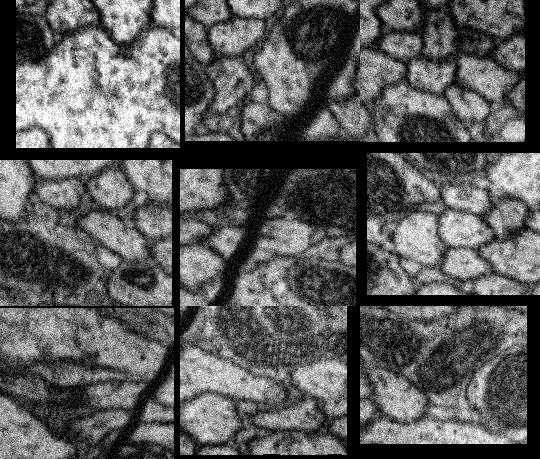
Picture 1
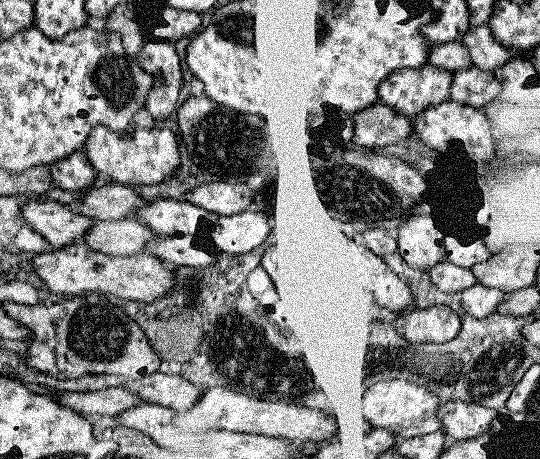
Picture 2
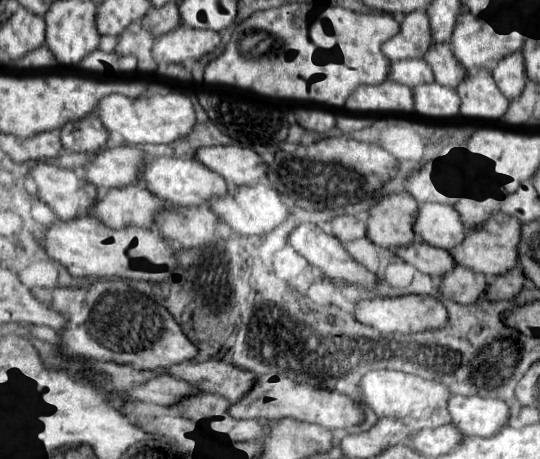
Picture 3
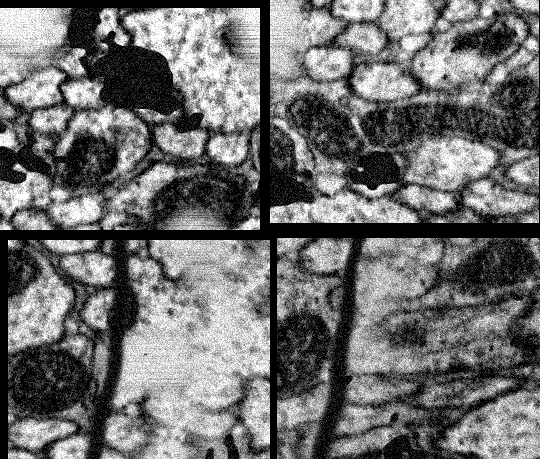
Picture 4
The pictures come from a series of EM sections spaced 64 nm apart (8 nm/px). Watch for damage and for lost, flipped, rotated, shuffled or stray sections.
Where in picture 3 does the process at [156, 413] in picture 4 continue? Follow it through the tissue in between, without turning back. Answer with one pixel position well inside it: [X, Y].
[89, 136]

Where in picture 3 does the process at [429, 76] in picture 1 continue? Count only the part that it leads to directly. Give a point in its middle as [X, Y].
[431, 102]

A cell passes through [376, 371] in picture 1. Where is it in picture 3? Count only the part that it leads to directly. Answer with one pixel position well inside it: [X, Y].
[474, 416]

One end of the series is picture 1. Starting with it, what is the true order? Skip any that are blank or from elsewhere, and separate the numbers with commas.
1, 4, 2, 3

